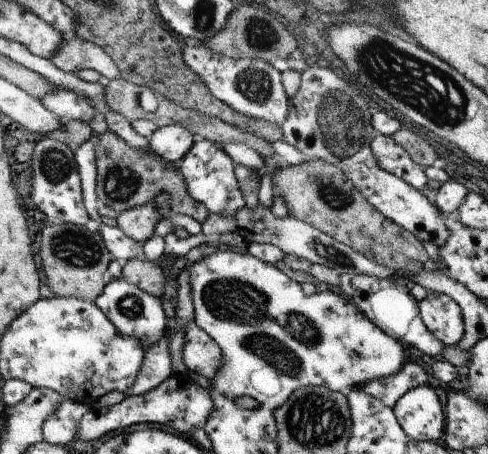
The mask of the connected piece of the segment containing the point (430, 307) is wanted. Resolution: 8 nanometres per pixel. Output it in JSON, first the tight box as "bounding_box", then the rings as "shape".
{"bounding_box":[420,293,463,346],"shape":[[[429,293],[420,303],[420,316],[443,345],[453,346],[463,339],[463,310],[448,294]]]}

